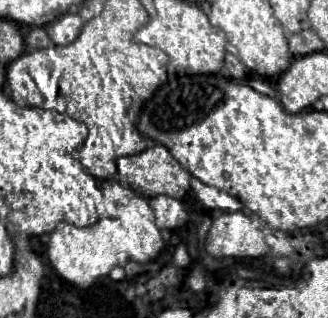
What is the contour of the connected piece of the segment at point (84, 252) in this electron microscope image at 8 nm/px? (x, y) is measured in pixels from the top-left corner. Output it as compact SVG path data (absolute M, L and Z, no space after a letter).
M102 218L92 226L86 228L78 228L72 226L68 222L60 222L48 242L48 258L50 264L54 266L54 270L58 272L60 278L64 278L66 282L70 282L76 288L90 288L90 284L94 284L96 278L100 276L108 276L108 272L114 266L120 266L122 258L120 252L122 248L122 224L116 218Z

